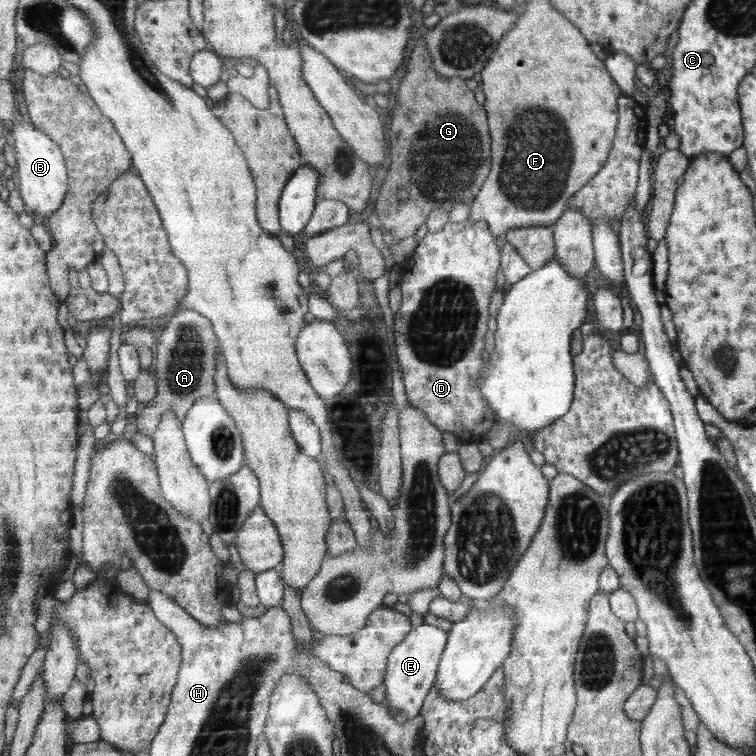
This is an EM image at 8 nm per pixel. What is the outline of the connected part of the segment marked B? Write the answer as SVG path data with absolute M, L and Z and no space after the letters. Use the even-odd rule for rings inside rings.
M16 117L13 122L13 128L9 135L12 137L13 146L17 153L18 166L15 172L15 178L20 185L20 193L24 203L34 214L39 214L44 218L46 224L48 219L63 206L63 201L66 199L66 194L69 188L70 175L66 165L66 159L62 148L47 134L40 132L31 120L24 121L20 117Z

